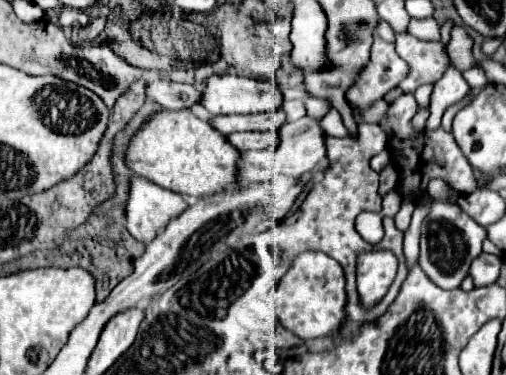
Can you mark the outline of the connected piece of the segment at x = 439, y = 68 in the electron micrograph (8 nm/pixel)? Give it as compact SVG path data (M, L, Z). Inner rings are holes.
M408 33L396 35L396 53L408 63L408 75L398 85L404 93L414 93L424 83L436 83L448 63L442 43L420 41Z

